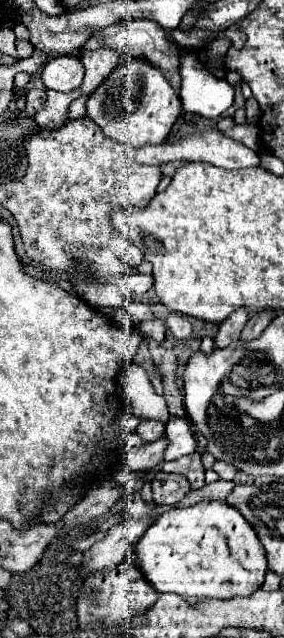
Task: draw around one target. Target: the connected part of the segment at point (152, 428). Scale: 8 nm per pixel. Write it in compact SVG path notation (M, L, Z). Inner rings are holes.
M141 419L135 433L137 433L143 441L155 441L155 439L161 437L163 427L161 427L161 423L157 423L157 421L145 421L145 419Z

